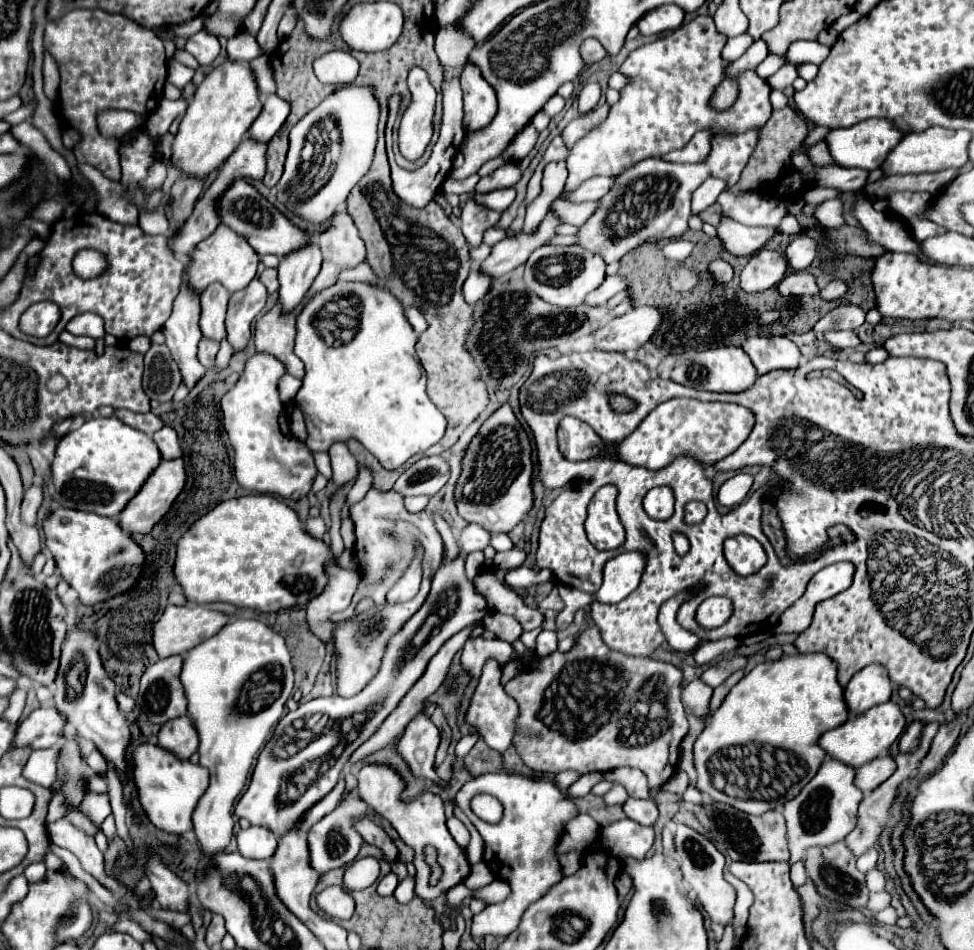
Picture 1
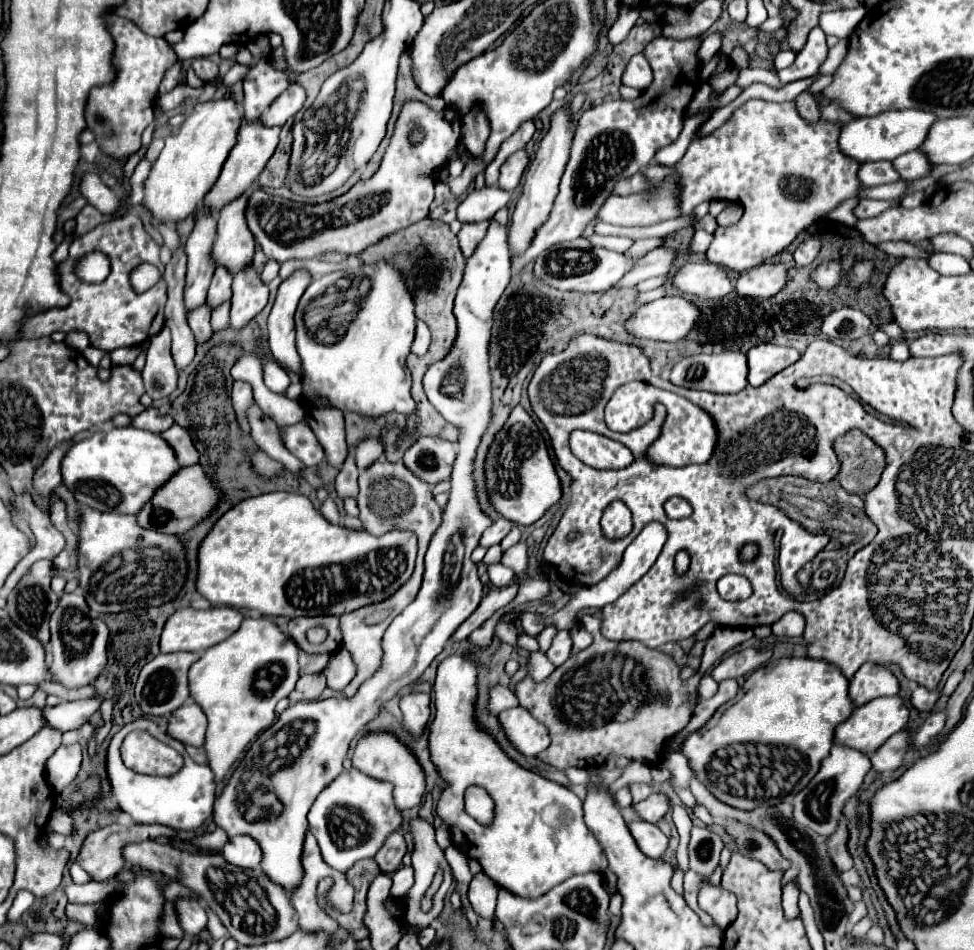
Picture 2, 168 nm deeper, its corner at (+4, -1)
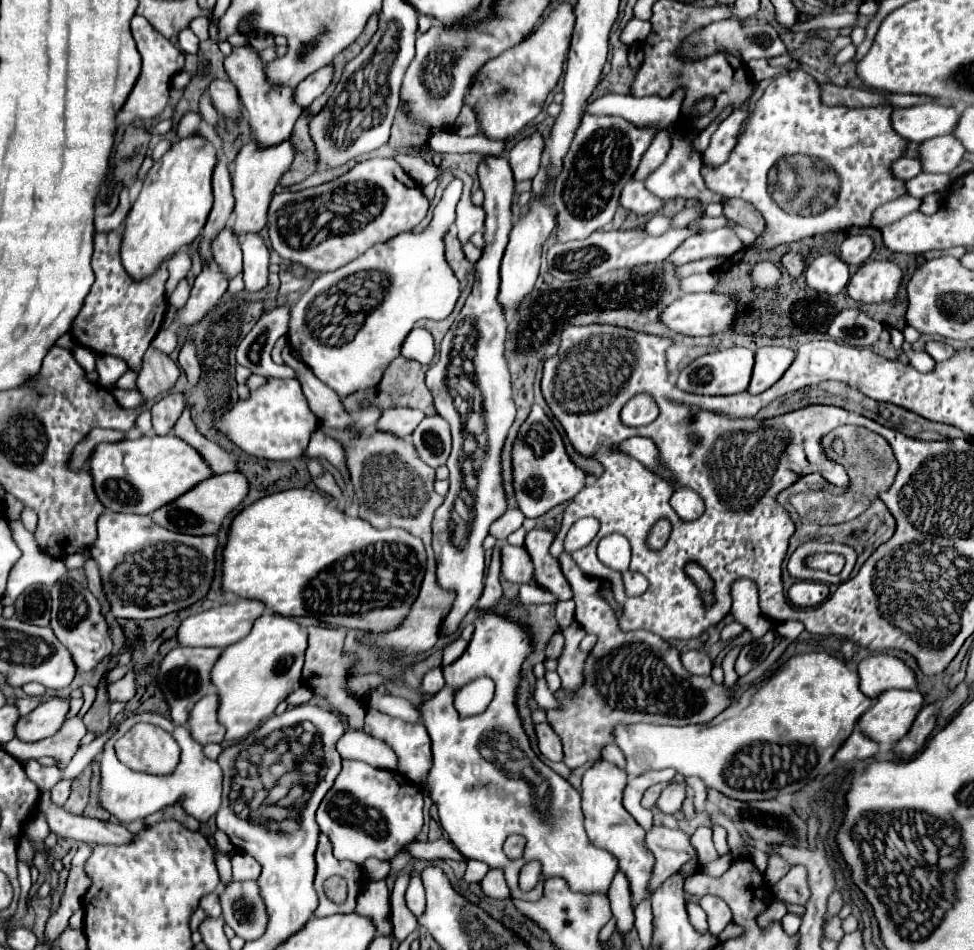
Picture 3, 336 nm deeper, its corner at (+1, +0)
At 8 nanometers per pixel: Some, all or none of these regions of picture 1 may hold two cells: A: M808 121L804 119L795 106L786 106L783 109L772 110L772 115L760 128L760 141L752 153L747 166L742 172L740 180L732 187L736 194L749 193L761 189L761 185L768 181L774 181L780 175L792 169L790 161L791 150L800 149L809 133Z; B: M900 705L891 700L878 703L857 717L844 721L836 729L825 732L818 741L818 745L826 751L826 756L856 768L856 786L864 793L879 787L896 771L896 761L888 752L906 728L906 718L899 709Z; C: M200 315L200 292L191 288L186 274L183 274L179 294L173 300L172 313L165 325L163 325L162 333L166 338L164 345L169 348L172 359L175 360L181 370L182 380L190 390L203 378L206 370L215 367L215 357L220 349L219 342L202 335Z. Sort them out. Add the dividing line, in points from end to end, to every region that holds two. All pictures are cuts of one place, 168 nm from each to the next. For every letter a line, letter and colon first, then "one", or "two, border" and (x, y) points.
A: one
B: two, border (887, 754), (876, 756), (856, 768)
C: two, border (203, 337), (198, 341), (197, 357), (198, 361), (206, 369)

